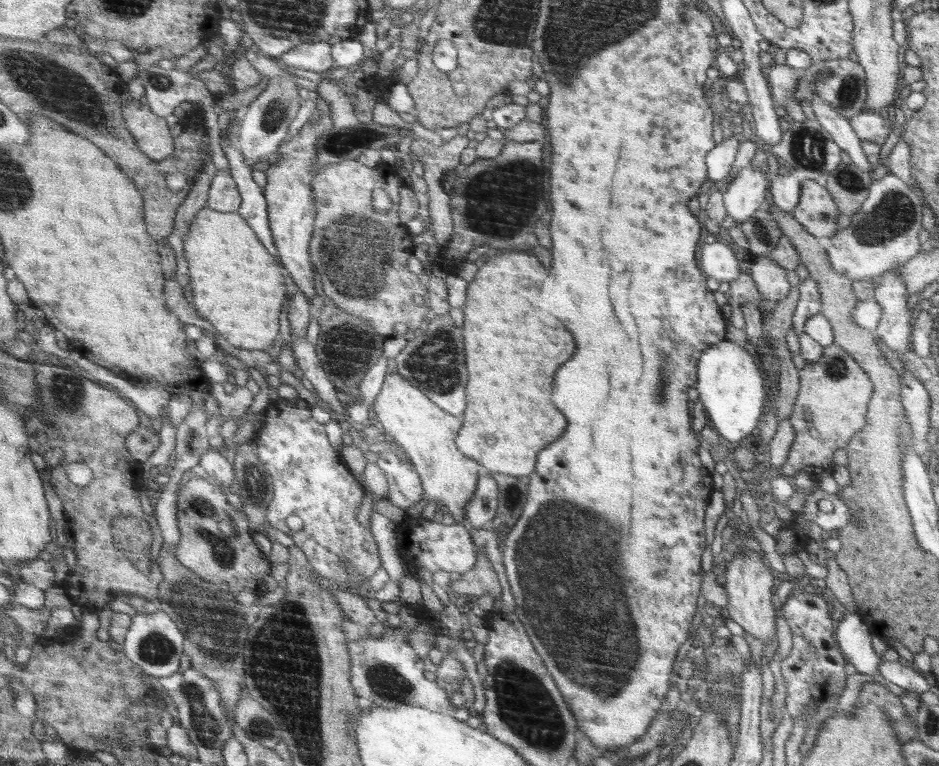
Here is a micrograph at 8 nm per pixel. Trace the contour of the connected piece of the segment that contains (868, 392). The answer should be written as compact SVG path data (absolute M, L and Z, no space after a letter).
M832 344L823 347L822 356L817 361L809 361L799 370L799 394L789 422L795 431L796 440L790 446L786 463L780 472L782 475L796 476L802 472L816 474L832 469L832 457L839 449L845 449L852 436L860 432L869 420L869 402L873 397L873 384L861 365L842 347Z

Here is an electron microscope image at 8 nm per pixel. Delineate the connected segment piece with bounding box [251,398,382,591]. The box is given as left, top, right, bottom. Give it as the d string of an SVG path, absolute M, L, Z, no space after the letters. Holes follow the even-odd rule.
M300 398L271 400L262 417L264 426L254 433L251 444L256 457L273 480L273 497L266 508L265 520L270 523L270 528L291 536L294 545L304 551L314 572L323 582L338 589L350 590L351 582L346 570L351 568L361 578L370 578L382 565L376 539L368 528L364 528L356 519L364 498L364 487L348 472L342 456L332 450L324 432L324 425L312 419L311 408L306 401ZM290 515L302 519L302 530L294 532L288 528L286 518Z

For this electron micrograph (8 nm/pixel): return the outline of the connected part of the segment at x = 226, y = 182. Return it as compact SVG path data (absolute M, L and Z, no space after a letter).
M220 171L211 188L209 207L220 212L239 212L243 197L235 176L228 171Z

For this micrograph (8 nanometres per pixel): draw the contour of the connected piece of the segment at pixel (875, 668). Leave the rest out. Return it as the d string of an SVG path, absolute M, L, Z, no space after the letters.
M848 611L838 615L836 628L837 644L840 644L842 654L855 666L858 673L868 675L873 681L884 685L889 691L902 697L905 690L884 679L879 672L881 657L872 649L871 631L869 626L858 616L858 613Z

